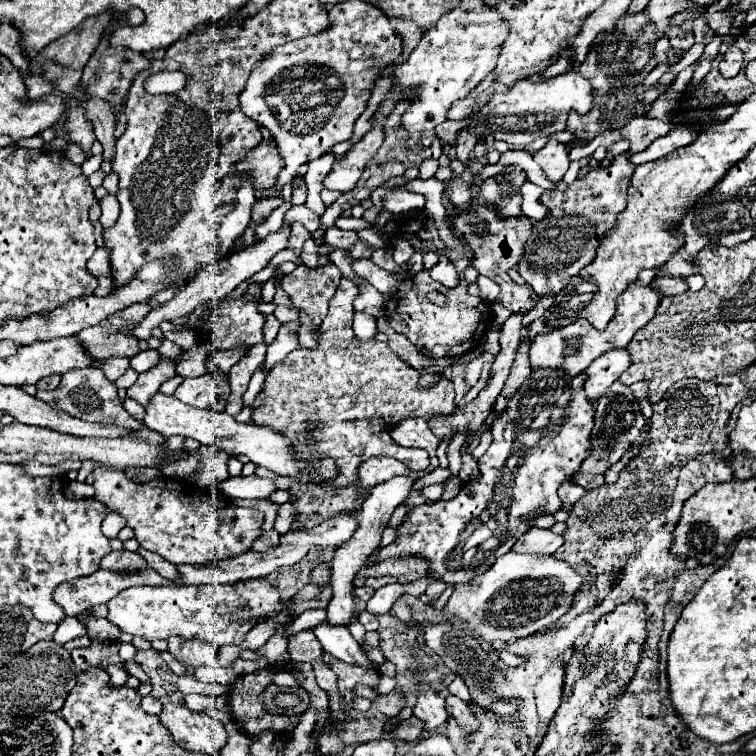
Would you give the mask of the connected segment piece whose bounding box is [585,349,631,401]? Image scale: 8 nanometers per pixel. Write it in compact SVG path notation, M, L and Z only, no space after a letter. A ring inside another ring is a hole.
M611 349L597 361L593 361L591 367L585 371L587 373L585 393L589 395L589 399L597 401L597 397L601 397L603 391L609 389L609 385L617 381L623 371L627 371L629 365L631 355L627 349Z

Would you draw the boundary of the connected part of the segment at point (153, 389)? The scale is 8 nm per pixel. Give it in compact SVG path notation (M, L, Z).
M161 357L159 365L155 365L151 371L145 371L145 373L139 375L137 383L127 389L127 395L129 395L131 399L139 401L141 405L145 405L145 403L147 403L147 397L155 395L155 393L159 391L159 387L161 387L167 379L175 377L175 367L177 367L177 363L179 363L177 359Z

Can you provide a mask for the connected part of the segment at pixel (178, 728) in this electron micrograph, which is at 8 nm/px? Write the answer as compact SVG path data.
M167 703L159 719L169 729L173 741L187 751L217 755L227 743L223 723L207 713L191 711L183 703Z

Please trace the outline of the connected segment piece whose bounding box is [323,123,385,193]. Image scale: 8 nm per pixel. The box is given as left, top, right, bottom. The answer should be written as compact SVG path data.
M375 123L371 127L371 131L361 141L357 141L343 157L337 157L331 173L323 181L323 187L335 189L341 193L351 191L357 185L357 181L359 181L363 169L367 167L369 159L383 145L383 137L385 137L383 123Z

